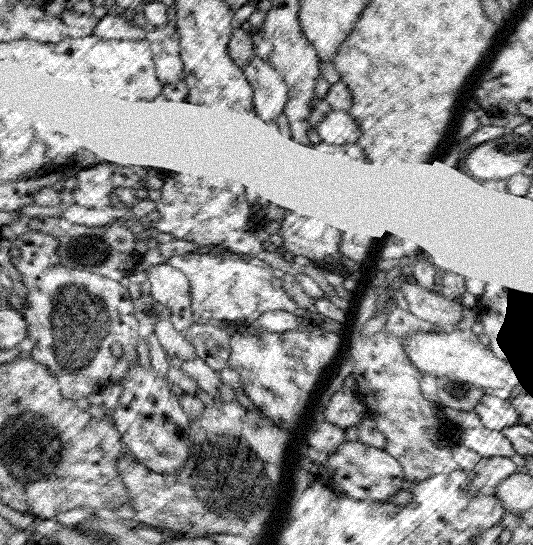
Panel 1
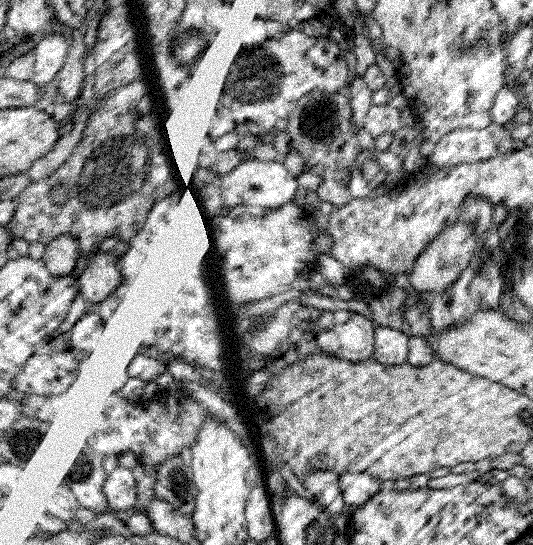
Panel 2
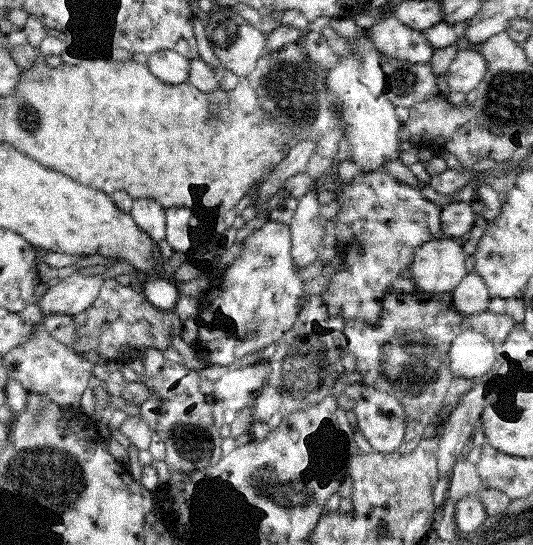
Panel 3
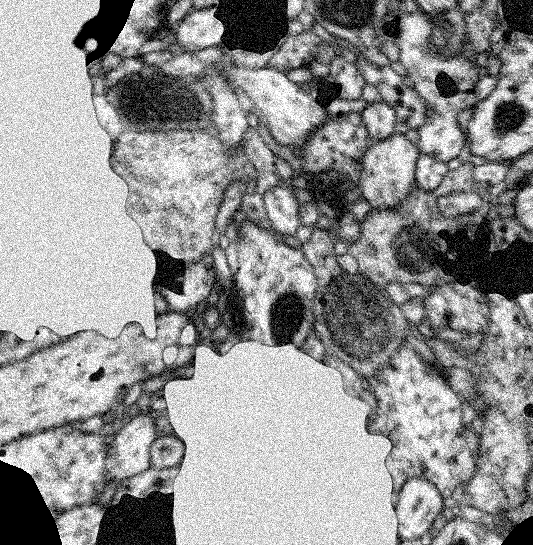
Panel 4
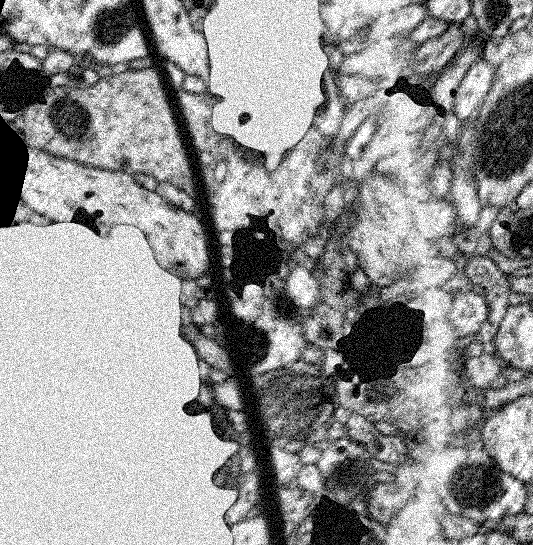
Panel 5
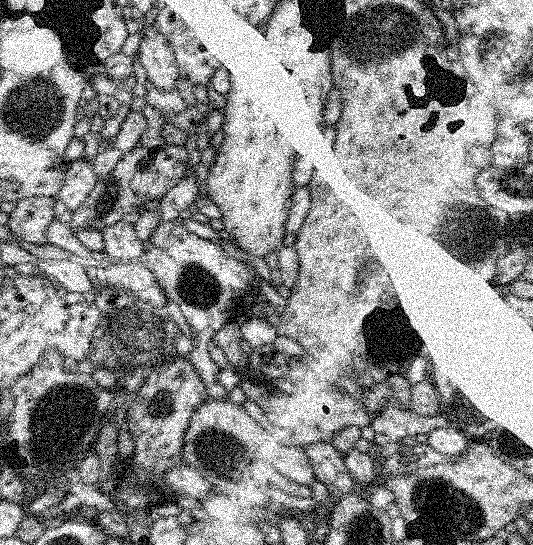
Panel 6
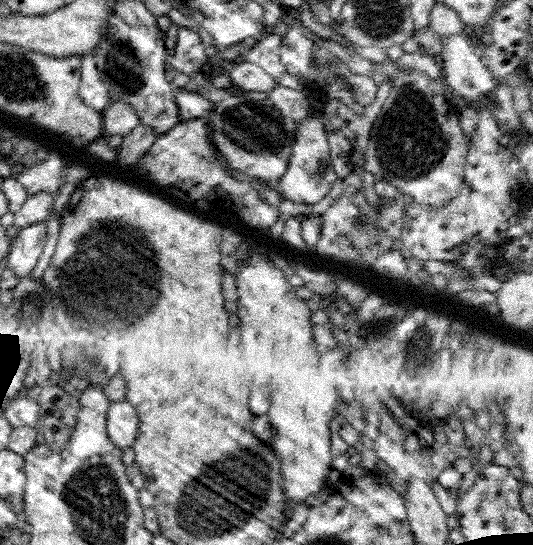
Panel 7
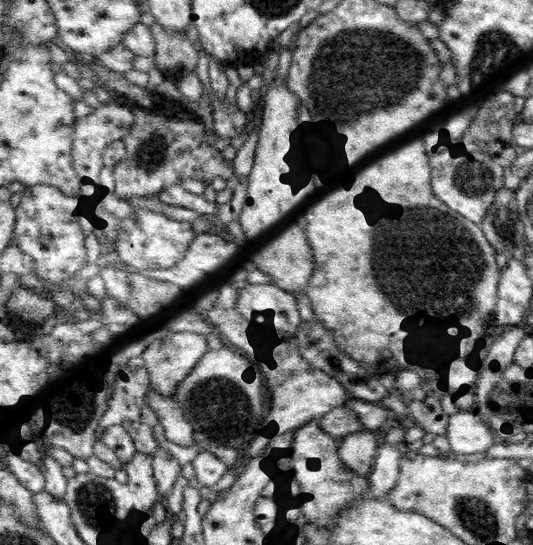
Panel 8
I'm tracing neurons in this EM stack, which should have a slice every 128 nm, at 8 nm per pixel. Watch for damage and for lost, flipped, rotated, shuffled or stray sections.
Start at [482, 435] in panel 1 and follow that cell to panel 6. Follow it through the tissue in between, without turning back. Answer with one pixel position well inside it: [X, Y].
[447, 441]

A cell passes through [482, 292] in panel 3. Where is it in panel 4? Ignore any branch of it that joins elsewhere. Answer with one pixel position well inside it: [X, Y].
[429, 170]

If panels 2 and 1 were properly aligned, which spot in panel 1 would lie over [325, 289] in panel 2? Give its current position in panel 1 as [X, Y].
[262, 245]

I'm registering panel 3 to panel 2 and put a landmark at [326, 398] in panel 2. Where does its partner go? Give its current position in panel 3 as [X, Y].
[208, 161]

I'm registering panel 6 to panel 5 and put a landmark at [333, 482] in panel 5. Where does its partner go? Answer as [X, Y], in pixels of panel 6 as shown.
[57, 399]

